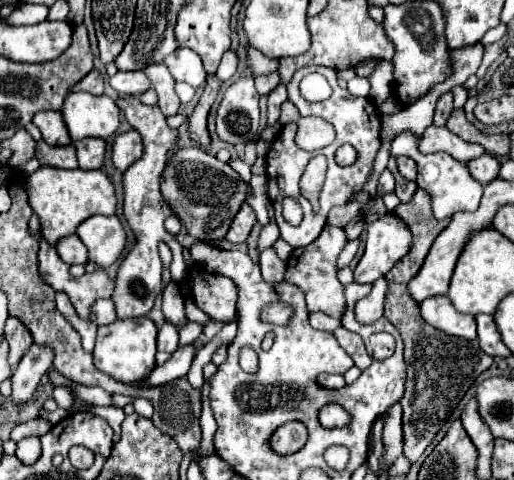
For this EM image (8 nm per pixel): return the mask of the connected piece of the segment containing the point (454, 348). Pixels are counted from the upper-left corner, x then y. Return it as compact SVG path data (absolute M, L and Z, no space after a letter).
M417 189L413 199L409 203L401 203L395 209L395 215L401 217L411 233L413 233L413 247L409 255L405 255L397 267L393 267L385 279L389 279L387 299L385 299L385 317L399 329L401 339L405 343L405 363L407 363L407 389L401 399L403 407L403 453L409 457L411 463L415 463L427 445L433 441L437 431L443 427L443 423L451 417L453 409L459 405L467 389L475 383L475 379L487 371L493 363L491 355L485 355L481 351L477 341L467 341L459 337L451 337L443 331L437 331L429 323L421 319L417 301L409 295L409 279L411 275L417 275L421 269L421 263L425 261L429 247L433 245L435 237L447 227L449 219L435 219L431 213L431 199L423 189Z

